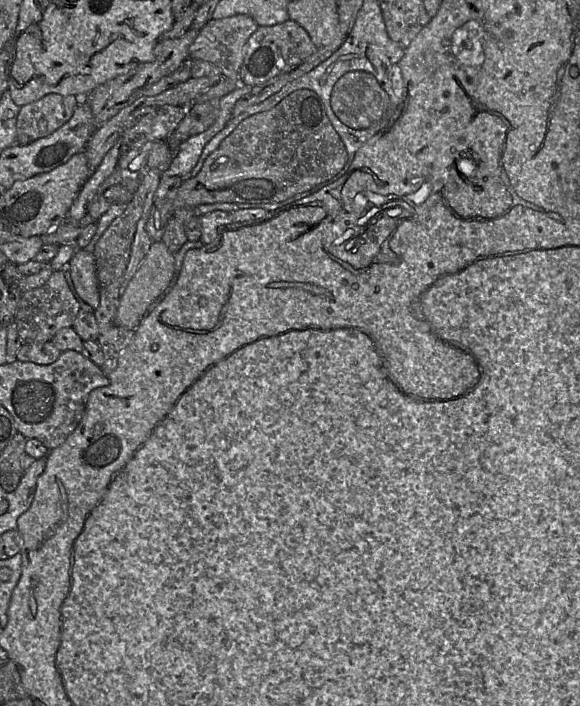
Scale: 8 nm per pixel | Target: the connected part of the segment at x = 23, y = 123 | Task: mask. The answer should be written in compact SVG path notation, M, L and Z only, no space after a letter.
M48 94L21 107L17 118L17 141L30 144L63 126L73 115L81 96Z

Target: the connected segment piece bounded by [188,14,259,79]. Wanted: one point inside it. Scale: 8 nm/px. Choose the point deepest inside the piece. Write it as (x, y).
(221, 42)

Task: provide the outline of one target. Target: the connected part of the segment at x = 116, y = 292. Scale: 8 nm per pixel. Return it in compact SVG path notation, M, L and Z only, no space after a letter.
M146 169L126 210L115 218L94 247L96 274L99 287L99 306L93 314L98 324L98 339L104 362L100 367L108 376L117 366L118 359L133 339L134 331L115 324L115 314L128 283L146 257L154 242L146 231L146 223L155 201L155 192L162 177L160 169Z

